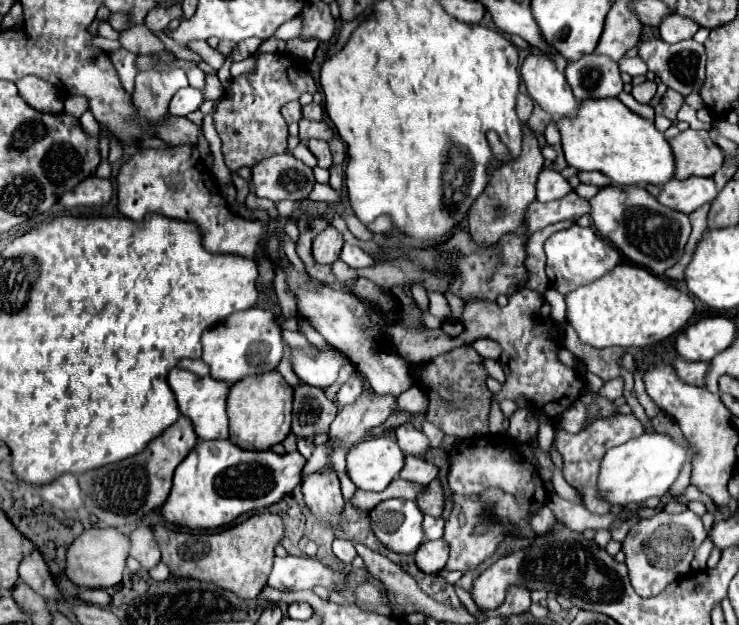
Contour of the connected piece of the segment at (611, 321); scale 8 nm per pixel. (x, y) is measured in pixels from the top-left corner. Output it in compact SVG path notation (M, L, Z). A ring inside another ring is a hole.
M622 261L622 265L616 265L612 273L606 273L606 277L600 277L600 281L592 281L592 285L582 285L580 289L574 289L572 293L568 293L566 305L568 305L568 323L578 333L580 341L596 349L614 347L614 345L624 349L654 345L678 333L694 313L694 301L690 299L690 295L678 291L666 279L656 277L652 271L626 261Z

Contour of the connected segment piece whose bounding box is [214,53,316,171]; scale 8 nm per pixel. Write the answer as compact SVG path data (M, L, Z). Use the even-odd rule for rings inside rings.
M262 53L256 59L254 71L234 77L228 93L220 99L214 111L214 127L222 139L224 163L230 171L252 167L258 161L286 151L288 127L280 109L288 101L300 99L302 93L316 91L316 83L304 67L286 53Z

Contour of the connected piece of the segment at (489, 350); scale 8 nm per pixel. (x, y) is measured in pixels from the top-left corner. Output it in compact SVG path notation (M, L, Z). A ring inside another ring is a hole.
M478 339L472 345L474 345L474 349L478 349L478 353L482 357L498 359L498 355L500 355L500 345L496 341L492 341L492 339Z

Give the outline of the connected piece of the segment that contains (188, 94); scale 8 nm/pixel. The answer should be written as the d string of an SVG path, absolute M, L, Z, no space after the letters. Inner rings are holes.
M186 87L186 89L180 89L172 101L170 101L170 113L172 115L188 115L192 111L196 111L200 105L202 105L204 97L202 97L202 91L194 89L194 87Z

